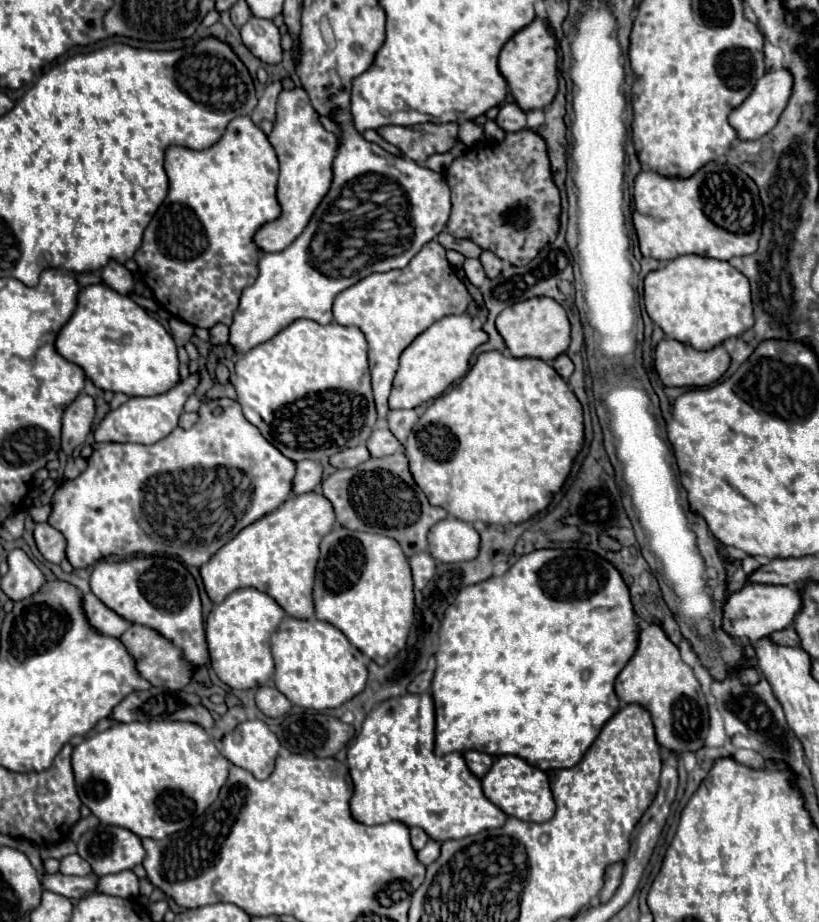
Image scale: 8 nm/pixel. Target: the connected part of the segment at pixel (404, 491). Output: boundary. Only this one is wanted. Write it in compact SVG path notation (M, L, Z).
M403 452L371 458L355 468L333 472L323 480L323 496L331 500L337 522L343 528L393 538L399 542L407 558L425 552L429 548L427 532L431 526L447 518L447 512L439 506L431 506L423 490L415 484Z

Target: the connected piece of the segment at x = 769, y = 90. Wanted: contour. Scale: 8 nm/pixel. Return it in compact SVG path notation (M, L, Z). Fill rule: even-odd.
M787 68L767 70L757 80L751 96L739 108L735 108L735 112L731 112L731 116L729 116L731 126L735 126L739 138L741 140L757 140L763 134L767 134L777 124L783 108L787 106L789 96L791 96L791 90L793 90L793 76L791 76L791 72Z

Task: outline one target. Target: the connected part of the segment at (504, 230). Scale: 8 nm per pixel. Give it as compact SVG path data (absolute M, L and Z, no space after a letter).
M527 128L507 134L503 142L471 148L463 156L455 158L445 172L445 180L451 188L453 204L445 230L455 238L467 238L483 250L491 250L497 258L507 260L513 266L529 264L541 252L541 248L551 244L559 234L561 196L549 168L547 144L539 134Z

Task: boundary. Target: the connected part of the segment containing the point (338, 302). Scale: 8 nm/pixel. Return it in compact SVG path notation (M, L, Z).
M435 240L427 242L405 268L371 274L359 284L353 284L351 288L343 290L335 298L335 322L341 326L355 326L367 338L371 386L379 418L385 418L389 412L387 398L391 394L393 378L399 368L401 352L433 322L449 314L463 314L469 302L471 296L465 284L457 278L451 264L447 262L445 248Z

